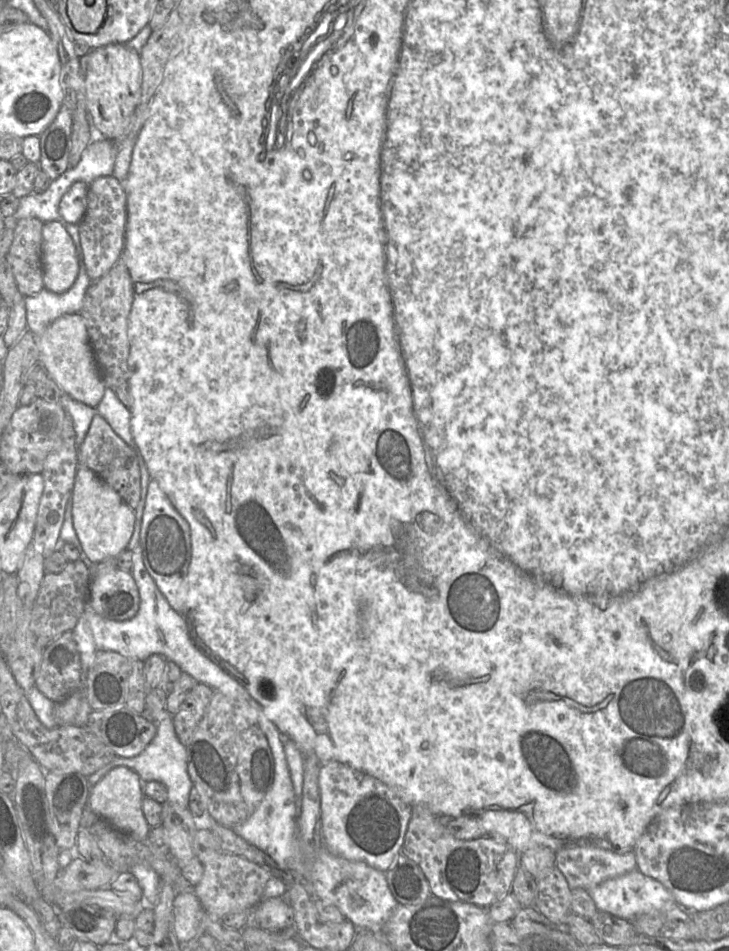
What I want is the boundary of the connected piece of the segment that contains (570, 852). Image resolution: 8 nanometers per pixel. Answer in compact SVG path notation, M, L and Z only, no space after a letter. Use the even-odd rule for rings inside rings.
M572 845L561 847L556 851L555 865L566 878L570 889L583 888L589 890L605 880L636 869L637 860L633 849L613 851L592 845Z

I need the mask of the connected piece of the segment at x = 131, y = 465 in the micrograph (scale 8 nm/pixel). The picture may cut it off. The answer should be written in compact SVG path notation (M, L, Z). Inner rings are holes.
M99 415L91 421L88 433L78 447L79 465L86 466L109 484L135 510L142 496L141 464L145 465L139 450L129 447Z

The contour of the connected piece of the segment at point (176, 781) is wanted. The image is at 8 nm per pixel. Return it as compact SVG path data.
M172 714L160 720L156 725L157 732L155 737L140 754L130 758L117 756L114 760L88 776L89 789L91 790L112 769L124 766L134 770L143 782L158 781L163 783L167 788L168 800L187 808L190 791L193 787L193 782L187 770L187 748L176 735Z

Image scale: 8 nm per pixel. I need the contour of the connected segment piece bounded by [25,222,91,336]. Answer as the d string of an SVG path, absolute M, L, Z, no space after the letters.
M63 223L71 236L79 261L79 273L73 286L65 293L56 294L43 288L40 292L25 297L27 329L33 335L40 335L45 328L65 314L79 313L91 279L84 264L79 237L79 224Z

